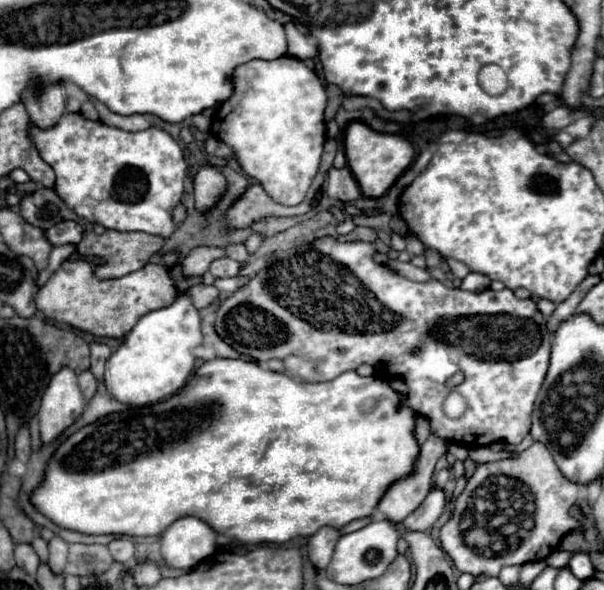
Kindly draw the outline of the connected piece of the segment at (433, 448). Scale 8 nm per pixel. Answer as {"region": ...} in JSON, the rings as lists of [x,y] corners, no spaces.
{"region":[[[429,435],[429,439],[419,449],[415,471],[391,483],[391,487],[385,491],[383,499],[377,505],[379,513],[395,523],[403,521],[409,513],[413,513],[413,509],[417,509],[429,493],[435,463],[443,453],[447,453],[447,441],[437,435]]]}

